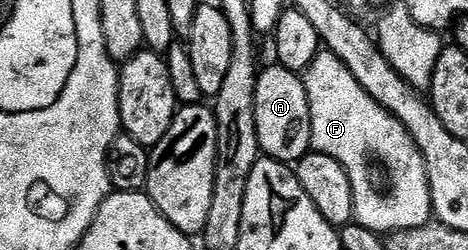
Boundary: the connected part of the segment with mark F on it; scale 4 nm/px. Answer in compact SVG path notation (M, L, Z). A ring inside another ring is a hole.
M320 53L302 76L307 90L311 114L311 145L320 155L337 160L349 177L355 206L354 222L360 227L380 233L413 231L432 222L431 186L423 154L409 137L409 133L363 89L355 77L341 65L336 55Z

